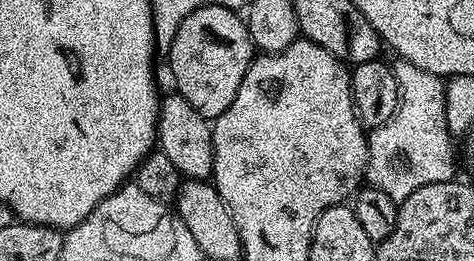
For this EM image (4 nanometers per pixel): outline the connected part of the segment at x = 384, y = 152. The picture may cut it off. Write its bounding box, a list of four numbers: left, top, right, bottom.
[364,61,457,204]

